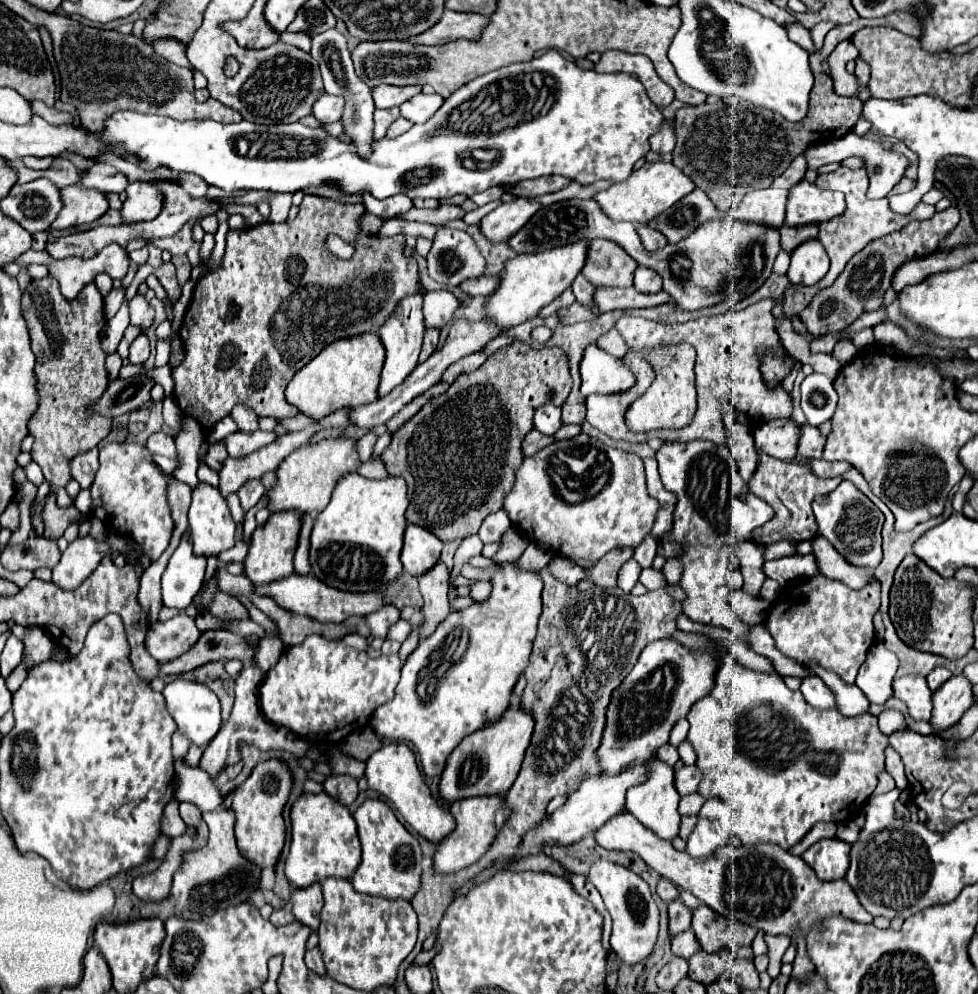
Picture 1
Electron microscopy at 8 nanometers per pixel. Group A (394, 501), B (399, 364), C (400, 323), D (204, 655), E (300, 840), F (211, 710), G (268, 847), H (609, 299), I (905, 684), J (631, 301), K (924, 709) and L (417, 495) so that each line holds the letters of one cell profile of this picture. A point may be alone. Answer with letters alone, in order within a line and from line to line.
A
B C
D
E
F
G
H J
I K
L

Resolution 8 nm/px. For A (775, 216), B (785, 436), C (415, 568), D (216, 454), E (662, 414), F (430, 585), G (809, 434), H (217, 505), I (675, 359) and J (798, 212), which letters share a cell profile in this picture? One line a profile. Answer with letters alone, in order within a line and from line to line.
A
B
C
D
E I
F
G
H
J

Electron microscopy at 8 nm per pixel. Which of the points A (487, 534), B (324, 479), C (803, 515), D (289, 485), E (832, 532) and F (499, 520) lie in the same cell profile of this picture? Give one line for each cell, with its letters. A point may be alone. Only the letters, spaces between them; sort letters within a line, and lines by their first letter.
A F
B D
C
E

